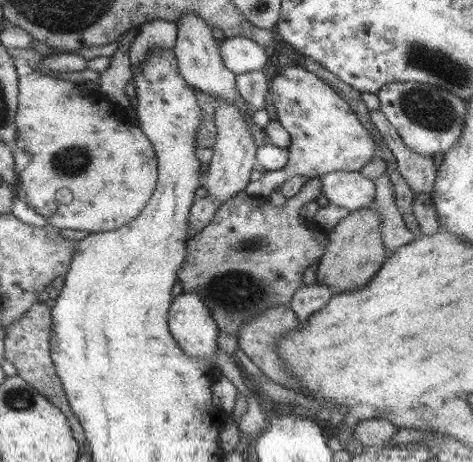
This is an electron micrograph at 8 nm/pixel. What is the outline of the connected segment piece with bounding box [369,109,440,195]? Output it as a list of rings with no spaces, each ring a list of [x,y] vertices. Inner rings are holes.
[[[373,109],[369,113],[372,122],[382,135],[383,141],[396,157],[402,178],[406,180],[414,193],[428,193],[430,195],[440,159],[422,156],[410,151],[382,111]]]

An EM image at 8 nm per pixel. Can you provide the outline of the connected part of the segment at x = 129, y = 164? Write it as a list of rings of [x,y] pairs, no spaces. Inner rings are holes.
[[[39,71],[22,76],[20,78],[19,110],[16,123],[18,123],[19,139],[16,140],[16,146],[11,152],[15,160],[14,172],[17,174],[19,183],[17,198],[24,199],[28,208],[34,209],[38,214],[46,217],[48,225],[54,226],[58,230],[69,228],[70,230],[85,230],[90,233],[103,233],[116,230],[132,222],[146,208],[158,184],[156,153],[150,140],[140,130],[140,127],[134,125],[128,116],[123,114],[121,107],[117,103],[110,102],[98,88],[96,90],[87,89],[83,84],[74,84],[63,79],[44,76]]]

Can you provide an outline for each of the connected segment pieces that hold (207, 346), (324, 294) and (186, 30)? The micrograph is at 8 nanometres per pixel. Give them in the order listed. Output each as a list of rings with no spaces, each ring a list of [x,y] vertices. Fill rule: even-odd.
[[[182,292],[172,299],[168,311],[169,331],[178,346],[189,356],[204,359],[212,368],[218,371],[216,364],[217,349],[216,338],[219,328],[213,317],[213,312],[209,310],[206,303],[197,295],[197,292]]]
[[[316,282],[310,286],[298,286],[296,292],[292,295],[289,305],[297,314],[301,324],[308,320],[311,314],[320,310],[333,297],[333,292],[328,286]]]
[[[186,12],[176,26],[178,36],[173,50],[176,53],[180,76],[184,78],[184,81],[189,86],[197,88],[200,92],[204,92],[216,100],[227,100],[233,105],[238,105],[242,109],[241,113],[244,113],[247,118],[247,123],[252,131],[257,148],[264,148],[266,146],[266,143],[264,143],[266,132],[264,128],[257,126],[251,121],[253,109],[241,97],[235,82],[235,75],[223,64],[218,42],[212,36],[210,26],[200,16],[196,16],[192,12]]]

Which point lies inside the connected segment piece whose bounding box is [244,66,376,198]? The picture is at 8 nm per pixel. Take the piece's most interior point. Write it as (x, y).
(326, 136)

